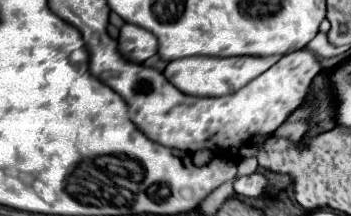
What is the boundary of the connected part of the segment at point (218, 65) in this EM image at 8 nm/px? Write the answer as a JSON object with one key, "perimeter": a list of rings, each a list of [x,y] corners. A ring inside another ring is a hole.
{"perimeter":[[[271,55],[271,57],[183,57],[183,59],[171,61],[163,73],[175,87],[179,87],[179,91],[187,95],[221,97],[221,95],[229,95],[245,87],[253,77],[259,77],[279,59],[281,59],[279,55]]]}

